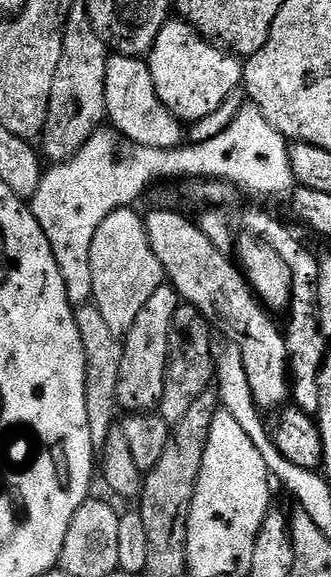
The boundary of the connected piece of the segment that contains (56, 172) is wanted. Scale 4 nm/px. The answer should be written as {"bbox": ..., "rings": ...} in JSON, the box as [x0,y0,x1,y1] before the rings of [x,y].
{"bbox":[29,102,296,306],"rings":[[[250,102],[244,103],[230,124],[208,141],[187,142],[169,149],[143,148],[130,142],[121,143],[119,148],[119,142],[118,132],[107,126],[100,127],[71,160],[56,163],[44,171],[37,194],[29,200],[32,214],[41,230],[45,230],[45,238],[49,238],[53,258],[57,258],[65,282],[67,301],[72,306],[91,300],[93,270],[89,270],[89,250],[97,226],[118,208],[132,207],[136,203],[134,200],[154,180],[162,176],[167,180],[175,180],[178,176],[225,180],[235,185],[240,193],[247,195],[248,192],[251,196],[286,197],[296,187],[289,166],[287,137],[273,130],[265,114]]]}

